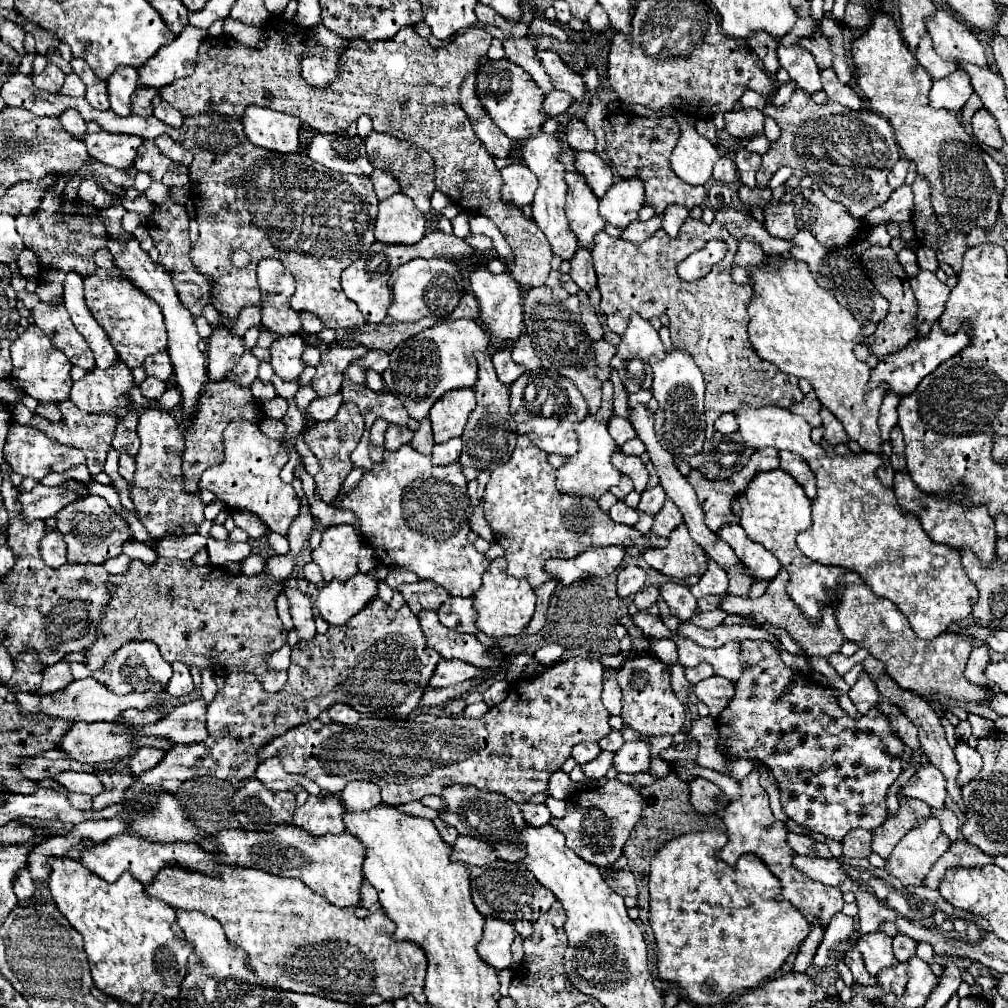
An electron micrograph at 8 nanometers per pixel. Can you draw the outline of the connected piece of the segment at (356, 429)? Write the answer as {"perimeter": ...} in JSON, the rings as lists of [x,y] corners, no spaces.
{"perimeter":[[[343,402],[339,412],[331,420],[315,422],[315,426],[311,430],[301,432],[303,442],[319,458],[319,464],[321,464],[321,472],[315,476],[315,496],[321,498],[325,504],[333,504],[333,500],[337,498],[347,474],[353,470],[353,462],[349,456],[355,450],[363,430],[365,430],[365,422],[359,414],[357,406],[353,406],[353,402]]]}

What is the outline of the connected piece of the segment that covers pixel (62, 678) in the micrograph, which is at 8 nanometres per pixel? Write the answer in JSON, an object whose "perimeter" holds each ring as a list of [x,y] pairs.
{"perimeter":[[[57,662],[57,664],[45,668],[43,684],[41,684],[39,694],[53,694],[57,690],[63,690],[69,682],[73,682],[73,674],[71,674],[69,662]]]}

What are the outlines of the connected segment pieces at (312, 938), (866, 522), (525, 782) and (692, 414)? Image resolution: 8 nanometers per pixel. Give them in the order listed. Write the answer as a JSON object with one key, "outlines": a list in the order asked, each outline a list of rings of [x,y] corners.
{"outlines":[[[[221,864],[215,868],[215,876],[203,872],[185,870],[181,866],[165,866],[157,872],[157,878],[145,886],[145,894],[165,900],[173,908],[199,910],[209,918],[221,922],[229,942],[247,952],[249,964],[257,978],[271,988],[317,994],[333,998],[345,1004],[377,1006],[387,1000],[397,1000],[413,994],[417,1002],[425,1002],[423,984],[427,958],[423,950],[413,942],[395,942],[391,938],[391,920],[381,914],[369,914],[367,918],[357,918],[353,908],[337,908],[329,904],[323,896],[313,894],[301,880],[281,878],[253,868],[237,868]]],[[[775,406],[741,408],[739,412],[735,412],[735,416],[739,420],[739,434],[743,436],[747,446],[759,450],[771,446],[777,450],[797,452],[799,456],[805,458],[805,462],[813,470],[817,478],[817,496],[811,502],[813,524],[809,530],[797,534],[797,546],[807,558],[819,564],[833,564],[847,570],[857,570],[859,576],[865,580],[865,584],[869,584],[869,588],[875,592],[875,596],[891,600],[907,616],[911,628],[923,640],[939,636],[941,632],[947,630],[951,622],[959,622],[971,614],[971,606],[977,600],[977,586],[967,578],[961,566],[959,550],[933,542],[923,530],[921,522],[915,518],[915,514],[909,512],[905,514],[901,510],[893,490],[885,488],[875,476],[875,470],[881,466],[879,454],[861,452],[851,456],[833,456],[811,440],[809,436],[811,426],[805,422],[805,418],[795,416],[783,408]]],[[[569,658],[567,662],[559,662],[555,666],[551,666],[543,676],[537,678],[529,678],[529,680],[519,680],[519,684],[509,692],[509,696],[493,706],[489,712],[483,714],[481,718],[467,718],[463,714],[459,716],[431,716],[431,714],[417,714],[413,720],[379,720],[379,718],[361,718],[357,724],[353,726],[345,726],[345,724],[321,724],[319,720],[313,722],[305,722],[303,726],[297,726],[293,730],[289,730],[287,734],[283,734],[281,738],[271,740],[261,752],[259,752],[259,760],[267,760],[271,756],[277,756],[281,760],[281,764],[285,766],[285,770],[289,770],[289,774],[303,774],[307,778],[311,778],[313,782],[317,782],[321,786],[321,790],[329,792],[329,794],[339,794],[347,782],[351,780],[367,780],[379,786],[381,790],[381,798],[385,804],[389,806],[399,806],[399,804],[407,804],[407,802],[415,802],[421,800],[427,794],[441,794],[445,786],[451,784],[473,784],[483,792],[497,792],[501,796],[505,796],[507,800],[513,802],[529,802],[529,798],[535,792],[547,792],[547,782],[549,776],[561,768],[561,764],[571,756],[571,750],[575,744],[579,742],[599,742],[603,736],[607,736],[611,732],[609,728],[609,712],[603,708],[601,704],[601,690],[603,690],[603,664],[599,660],[585,660],[585,658]]],[[[671,348],[663,360],[653,358],[653,396],[659,402],[659,408],[655,412],[655,434],[657,440],[665,450],[669,450],[673,456],[693,456],[703,450],[705,442],[705,414],[703,414],[703,374],[699,366],[693,362],[691,354],[679,348]]]]}

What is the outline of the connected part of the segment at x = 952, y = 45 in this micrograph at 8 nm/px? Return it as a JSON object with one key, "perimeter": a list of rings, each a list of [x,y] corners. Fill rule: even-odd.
{"perimeter":[[[937,10],[927,22],[927,32],[933,38],[937,54],[949,62],[969,62],[975,66],[987,66],[985,50],[973,32],[947,10]]]}

